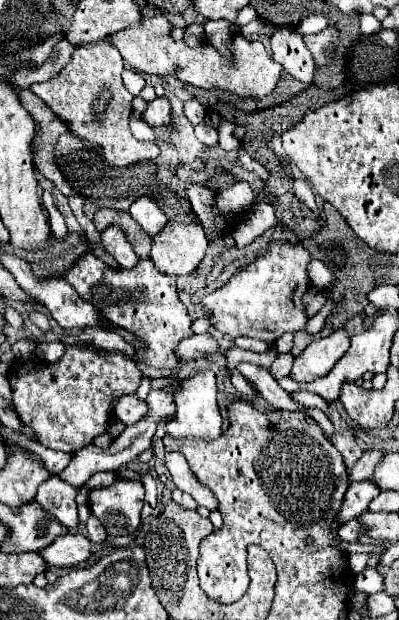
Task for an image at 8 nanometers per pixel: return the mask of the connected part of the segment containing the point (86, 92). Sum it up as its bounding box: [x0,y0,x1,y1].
[30,42,160,166]

